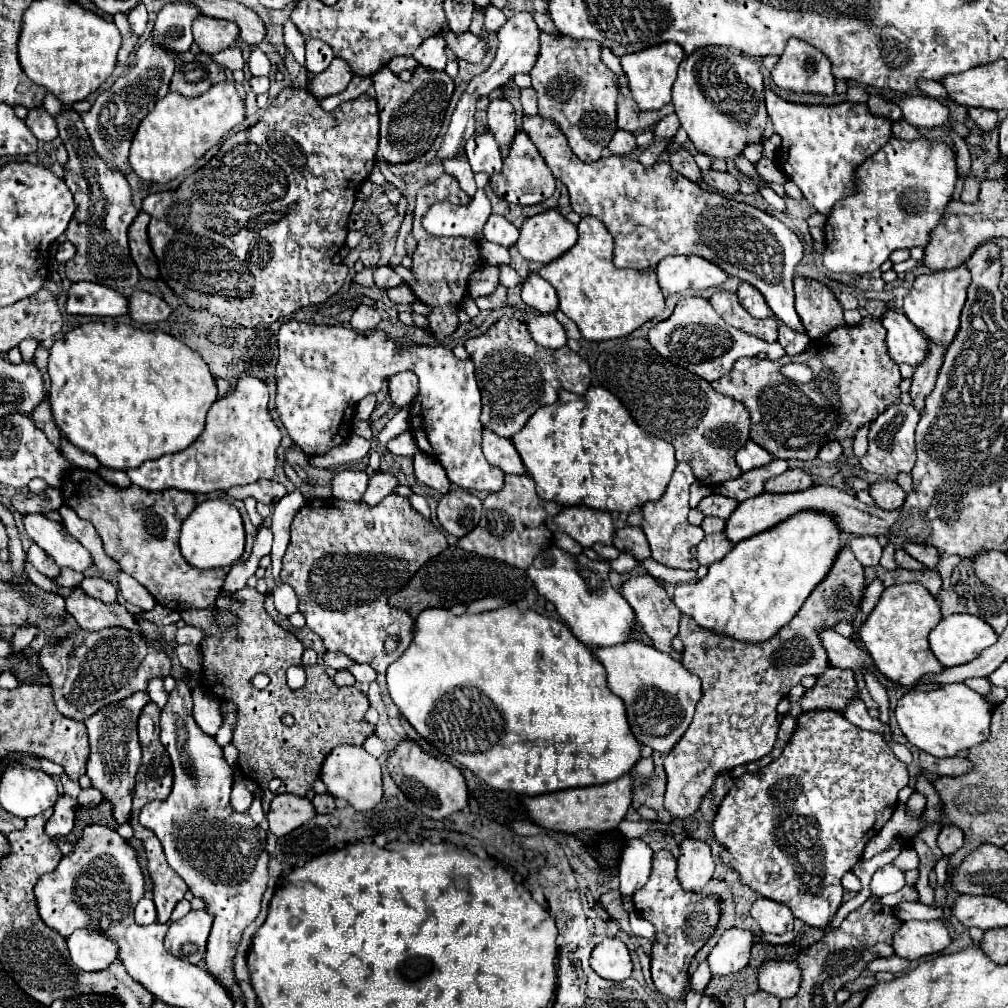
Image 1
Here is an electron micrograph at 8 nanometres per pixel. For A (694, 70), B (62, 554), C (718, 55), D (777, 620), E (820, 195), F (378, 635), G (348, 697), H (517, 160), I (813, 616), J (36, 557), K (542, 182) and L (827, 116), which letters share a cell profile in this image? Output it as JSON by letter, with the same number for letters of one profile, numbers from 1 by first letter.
{"A":1,"B":2,"C":1,"D":3,"E":4,"F":5,"G":6,"H":7,"I":8,"J":9,"K":7,"L":4}

